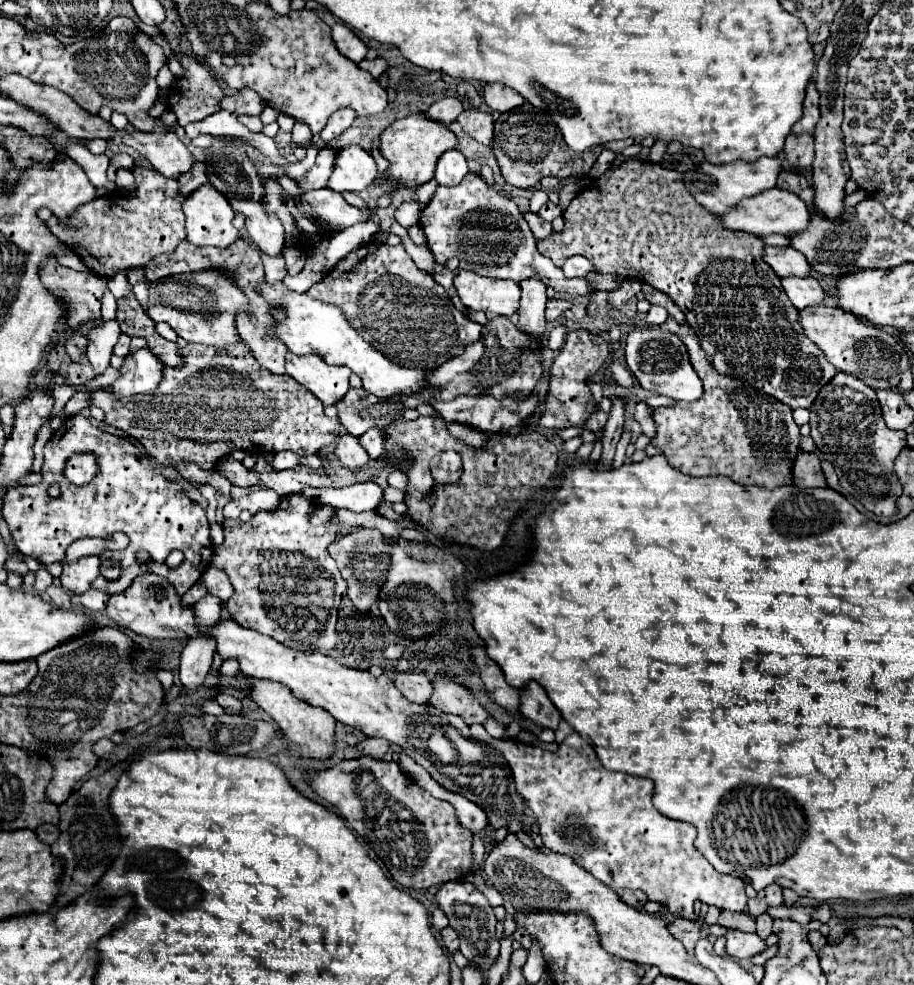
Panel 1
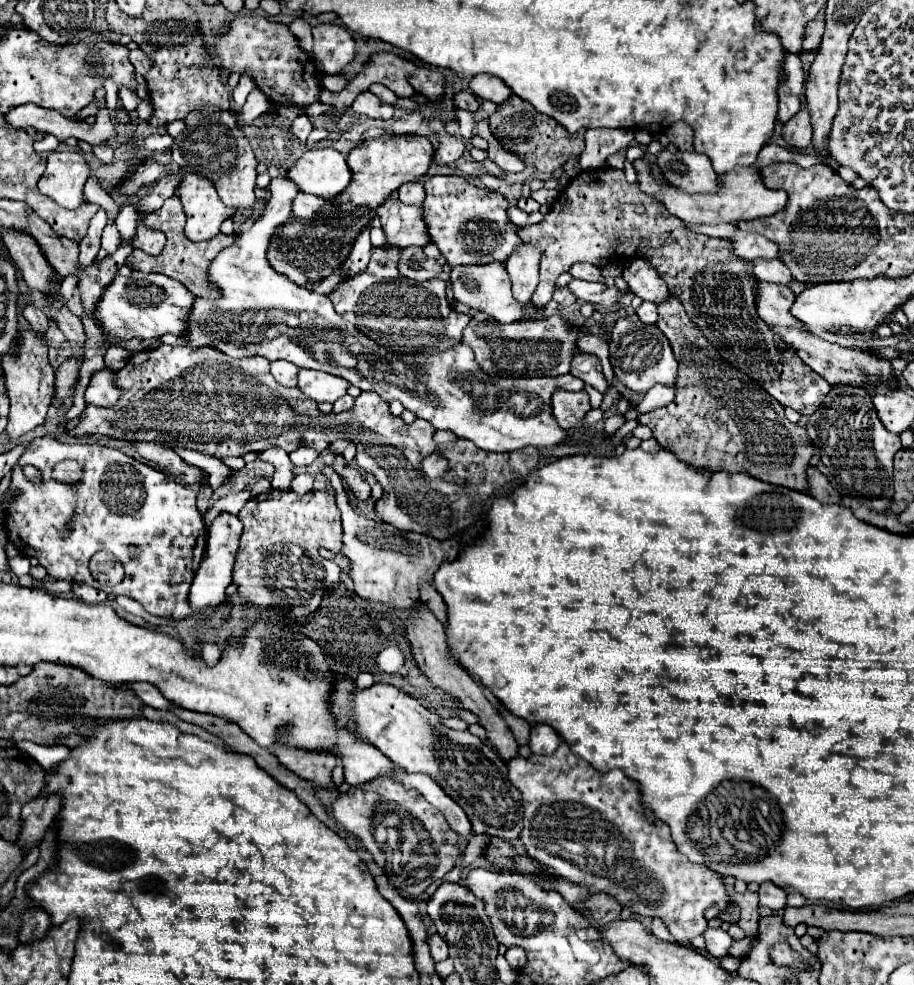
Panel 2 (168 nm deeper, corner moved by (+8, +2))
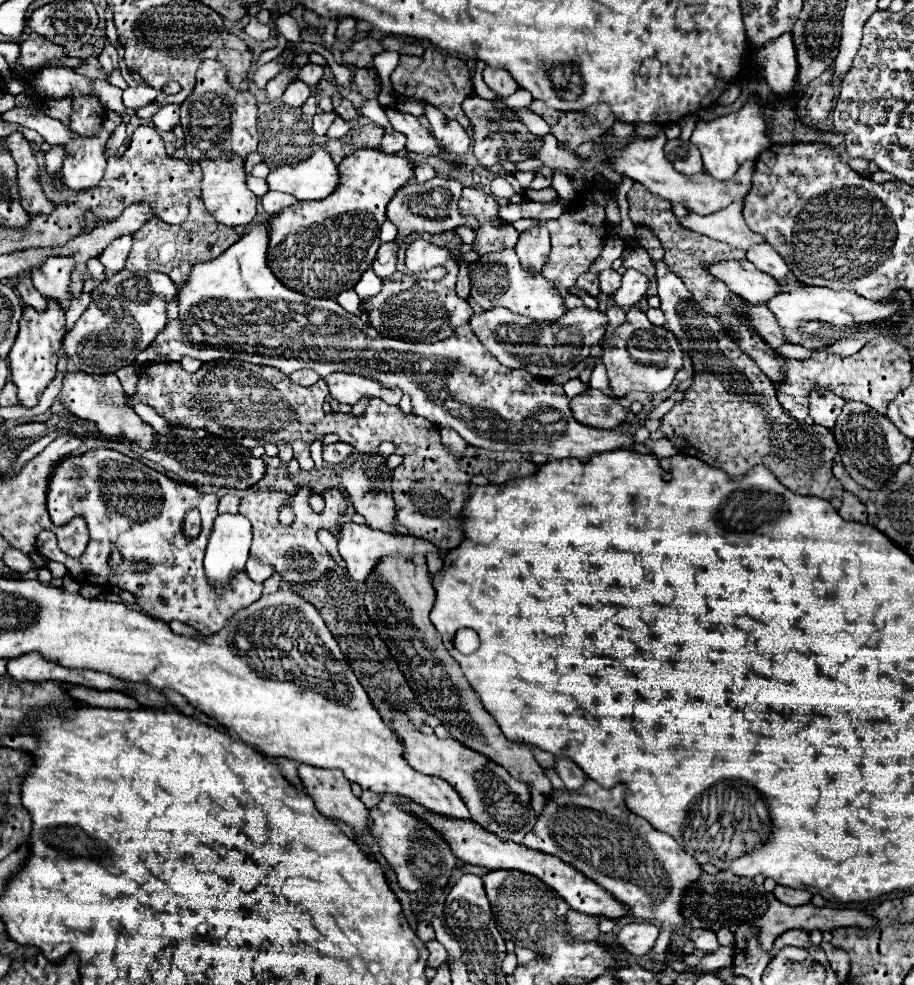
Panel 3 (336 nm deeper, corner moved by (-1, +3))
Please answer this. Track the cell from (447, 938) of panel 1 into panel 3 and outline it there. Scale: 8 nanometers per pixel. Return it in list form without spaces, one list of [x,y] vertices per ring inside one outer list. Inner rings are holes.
[[[439,940],[427,942],[427,948],[429,948],[429,966],[439,968],[443,962],[447,962],[447,950]]]

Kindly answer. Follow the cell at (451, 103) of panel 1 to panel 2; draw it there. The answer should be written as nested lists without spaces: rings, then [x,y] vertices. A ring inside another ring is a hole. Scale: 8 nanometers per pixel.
[[[404,113],[400,119],[396,119],[390,127],[390,135],[414,135],[416,129],[422,125],[420,113]]]

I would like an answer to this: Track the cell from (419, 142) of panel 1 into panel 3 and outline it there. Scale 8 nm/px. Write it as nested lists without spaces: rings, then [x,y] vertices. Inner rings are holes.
[[[359,148],[339,164],[339,174],[341,182],[331,196],[285,208],[271,218],[269,226],[267,264],[271,266],[273,274],[285,286],[313,298],[337,298],[341,290],[353,288],[361,274],[373,264],[375,252],[381,246],[381,224],[387,220],[385,206],[389,204],[397,188],[413,178],[415,164],[403,154],[387,154],[379,148]]]

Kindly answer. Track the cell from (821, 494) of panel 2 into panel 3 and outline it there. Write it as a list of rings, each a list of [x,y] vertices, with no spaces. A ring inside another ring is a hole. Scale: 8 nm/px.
[[[843,492],[843,504],[839,508],[839,514],[843,520],[857,520],[857,522],[867,522],[867,510],[865,504],[853,494],[853,492]]]

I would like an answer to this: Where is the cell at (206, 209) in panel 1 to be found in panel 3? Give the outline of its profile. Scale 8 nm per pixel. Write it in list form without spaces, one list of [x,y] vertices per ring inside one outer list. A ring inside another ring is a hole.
[[[219,156],[215,160],[203,158],[199,160],[201,170],[203,170],[203,180],[201,180],[201,200],[215,218],[217,224],[223,226],[237,226],[237,224],[251,224],[257,212],[257,196],[247,188],[245,184],[245,170],[243,170],[243,160],[237,156]]]

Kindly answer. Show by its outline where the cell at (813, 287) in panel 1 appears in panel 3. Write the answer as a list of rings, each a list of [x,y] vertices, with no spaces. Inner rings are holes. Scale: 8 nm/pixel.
[[[759,244],[751,250],[747,250],[747,260],[753,262],[755,268],[759,268],[765,274],[775,276],[777,280],[785,280],[789,274],[785,260],[769,244]]]

